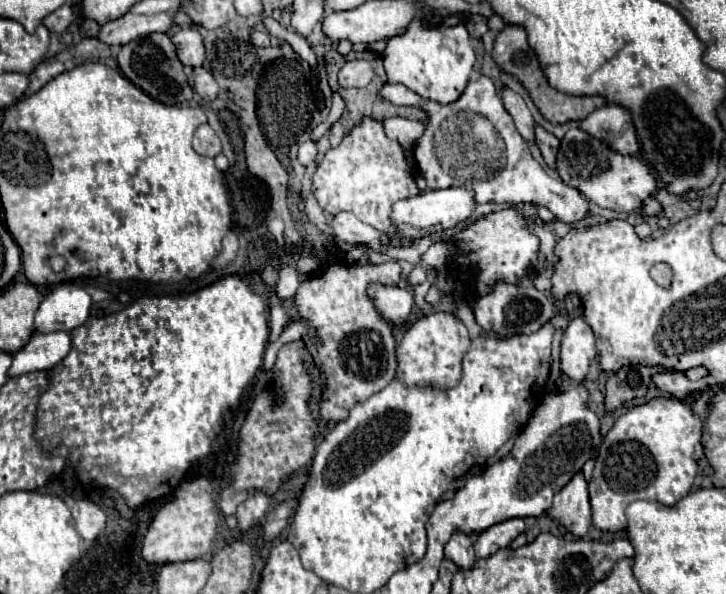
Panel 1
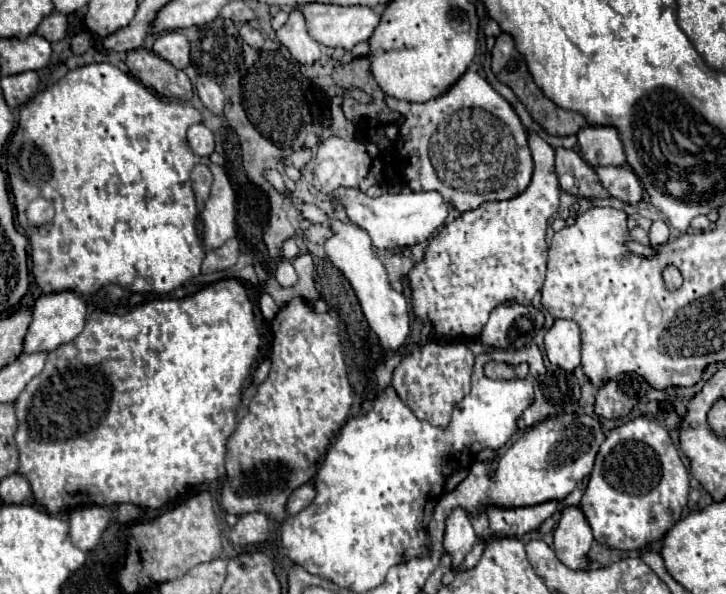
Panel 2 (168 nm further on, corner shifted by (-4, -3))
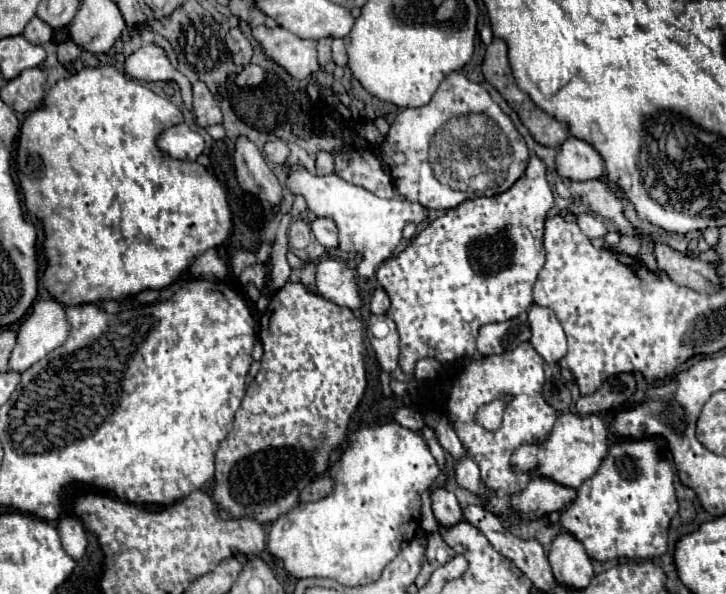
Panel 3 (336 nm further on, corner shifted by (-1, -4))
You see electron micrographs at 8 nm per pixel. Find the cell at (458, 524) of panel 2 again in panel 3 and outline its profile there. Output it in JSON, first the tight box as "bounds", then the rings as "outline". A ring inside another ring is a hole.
{"bounds":[431,488,463,528],"outline":[[[439,488],[431,494],[431,500],[433,500],[435,518],[443,528],[453,528],[459,522],[463,522],[463,510],[461,510],[455,494],[451,494],[445,488]]]}

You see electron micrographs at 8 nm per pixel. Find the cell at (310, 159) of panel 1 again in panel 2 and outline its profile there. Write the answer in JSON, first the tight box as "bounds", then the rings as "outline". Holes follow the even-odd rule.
{"bounds":[282,149,312,169],"outline":[[[300,149],[300,151],[294,151],[292,155],[284,157],[284,159],[282,159],[282,163],[284,163],[284,165],[294,165],[296,169],[304,169],[304,167],[306,167],[306,163],[308,163],[310,159],[312,159],[310,149]]]}

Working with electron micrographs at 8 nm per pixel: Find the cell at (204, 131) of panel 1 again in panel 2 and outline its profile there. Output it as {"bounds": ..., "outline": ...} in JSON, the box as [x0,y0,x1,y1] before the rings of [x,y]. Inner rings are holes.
{"bounds":[188,123,214,155],"outline":[[[202,123],[192,125],[188,129],[188,145],[192,147],[194,155],[212,155],[214,153],[214,135]]]}

